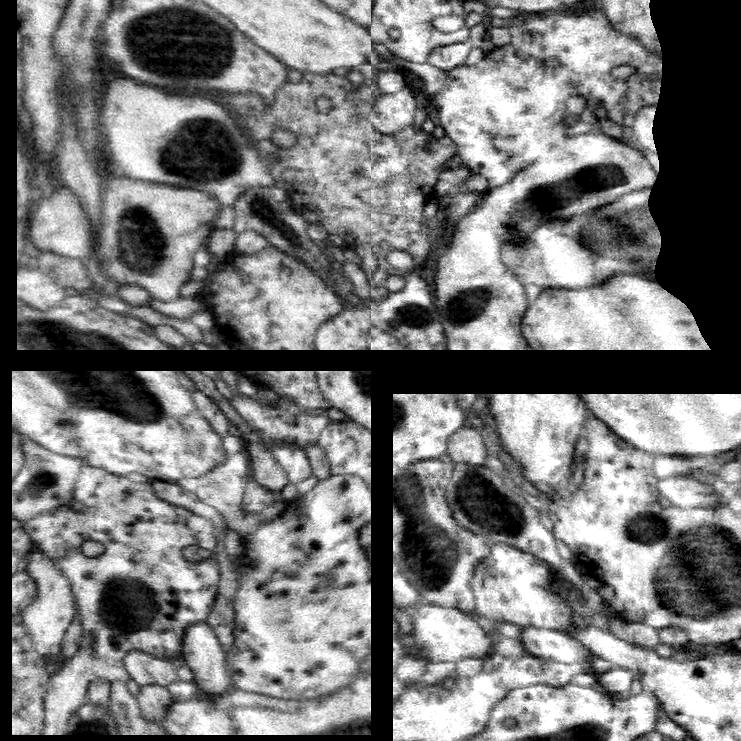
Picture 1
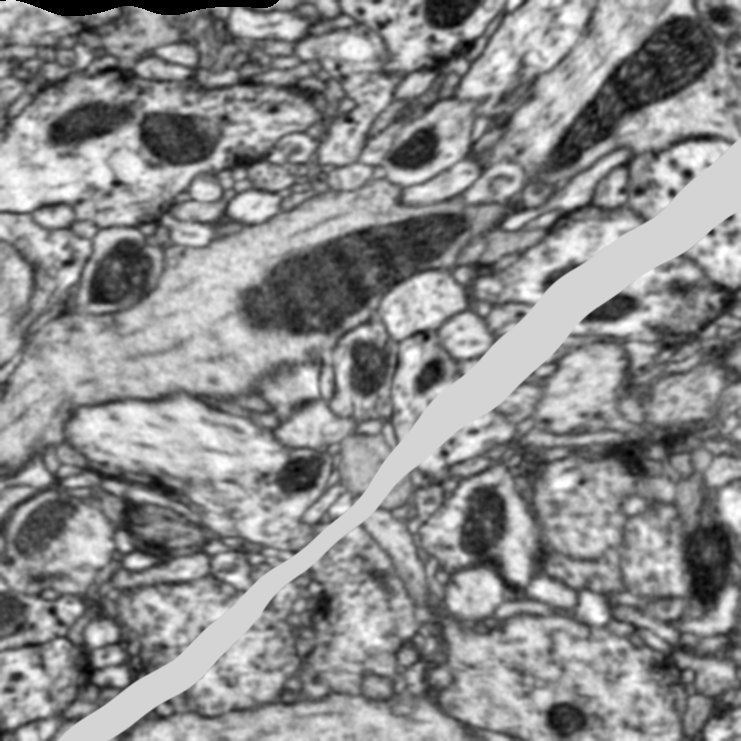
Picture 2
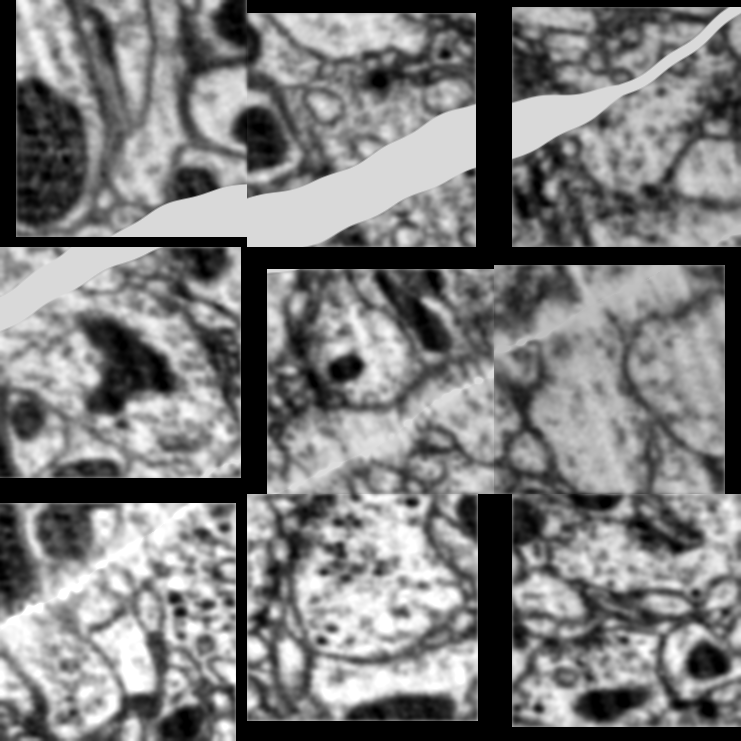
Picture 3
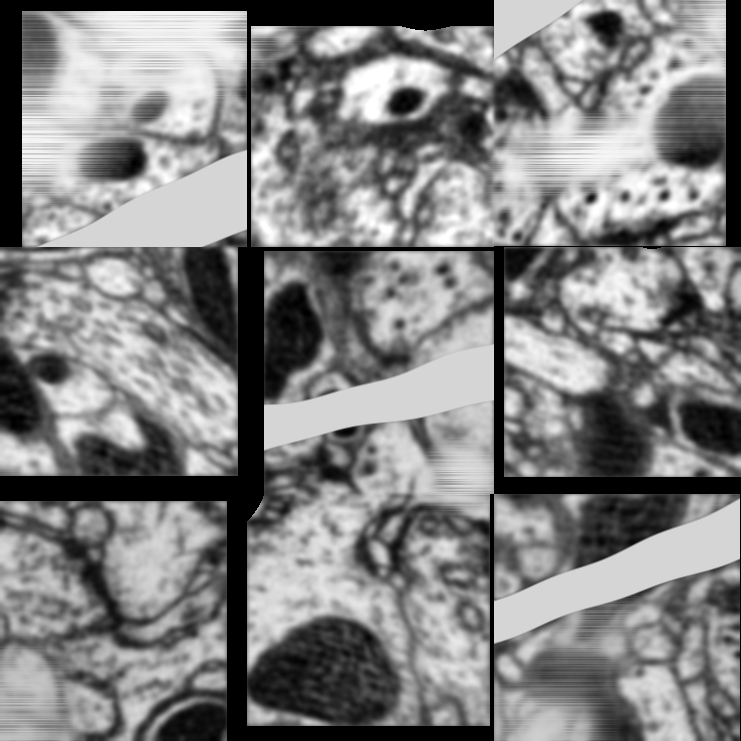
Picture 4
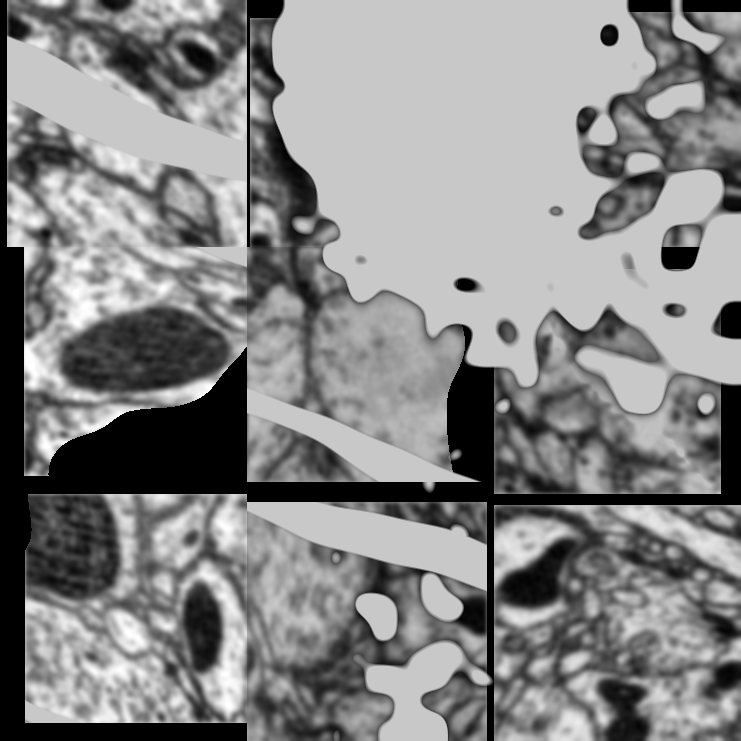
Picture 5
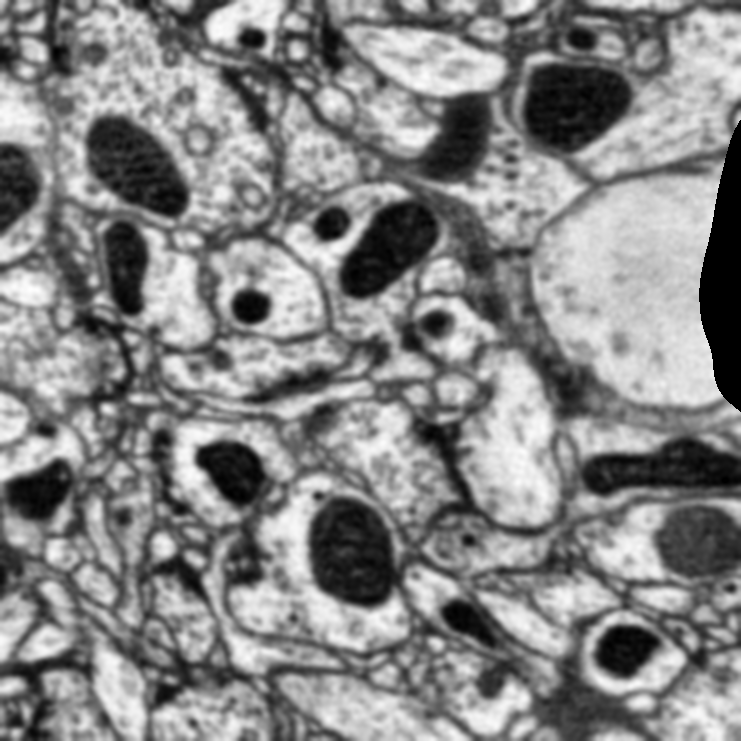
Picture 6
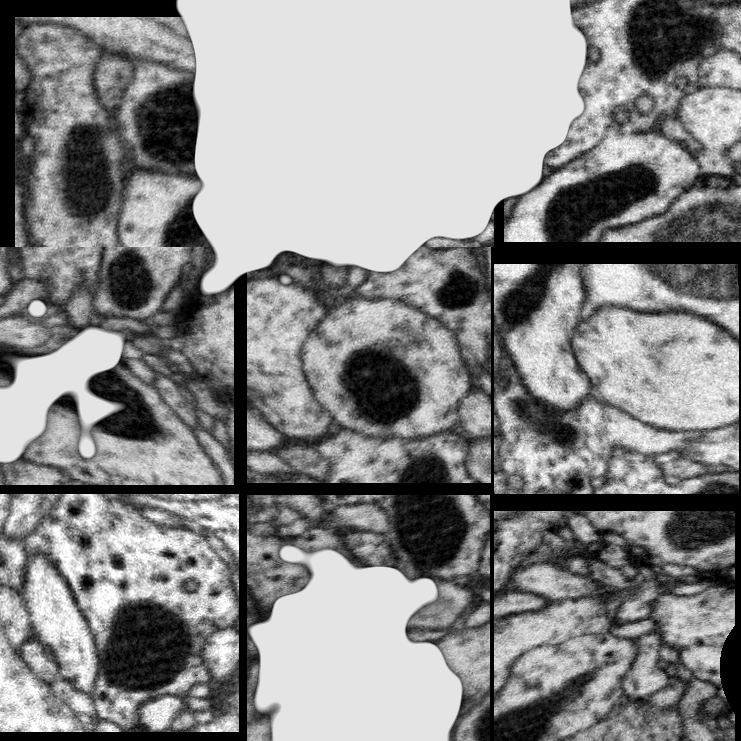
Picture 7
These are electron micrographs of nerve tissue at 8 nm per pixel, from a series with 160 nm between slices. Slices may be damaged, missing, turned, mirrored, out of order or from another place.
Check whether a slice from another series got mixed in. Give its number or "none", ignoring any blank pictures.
2

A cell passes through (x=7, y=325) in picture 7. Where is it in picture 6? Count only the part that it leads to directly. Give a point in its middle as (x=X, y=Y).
(x=32, y=290)

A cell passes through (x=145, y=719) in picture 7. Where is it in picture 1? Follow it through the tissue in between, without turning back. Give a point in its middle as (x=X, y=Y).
(x=145, y=670)

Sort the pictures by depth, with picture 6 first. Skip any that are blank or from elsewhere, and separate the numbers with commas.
6, 4, 5, 3, 1, 7

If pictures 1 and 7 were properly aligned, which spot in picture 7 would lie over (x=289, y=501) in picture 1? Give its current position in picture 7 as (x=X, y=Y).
(x=287, y=533)

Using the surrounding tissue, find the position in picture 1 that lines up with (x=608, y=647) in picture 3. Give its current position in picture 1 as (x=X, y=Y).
(x=530, y=706)

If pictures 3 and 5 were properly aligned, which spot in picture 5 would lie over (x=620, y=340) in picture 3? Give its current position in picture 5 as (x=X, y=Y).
(x=315, y=309)

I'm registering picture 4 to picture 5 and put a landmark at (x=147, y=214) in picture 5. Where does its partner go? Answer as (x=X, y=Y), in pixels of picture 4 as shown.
(x=55, y=544)

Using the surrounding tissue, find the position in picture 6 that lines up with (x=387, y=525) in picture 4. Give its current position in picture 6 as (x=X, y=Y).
(x=41, y=10)

